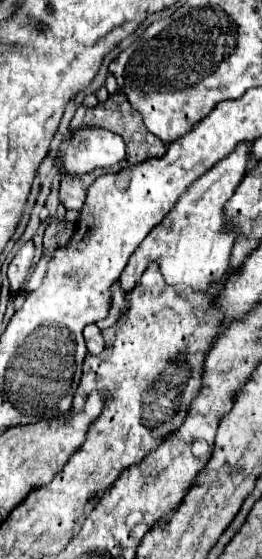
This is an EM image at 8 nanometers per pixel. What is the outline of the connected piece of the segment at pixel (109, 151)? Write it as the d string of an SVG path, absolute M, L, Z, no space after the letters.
M80 129L68 137L60 167L68 173L90 173L98 167L112 167L126 159L122 137L106 129Z

